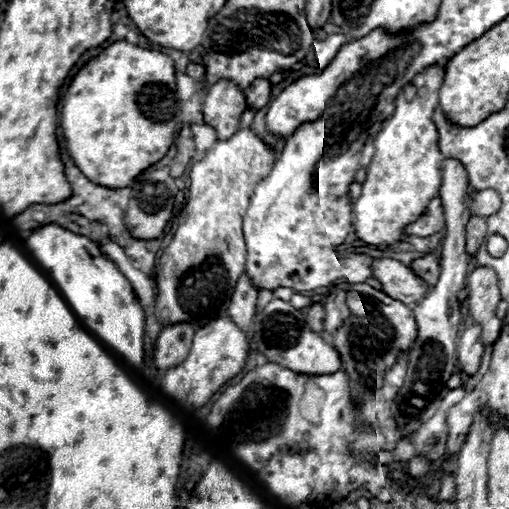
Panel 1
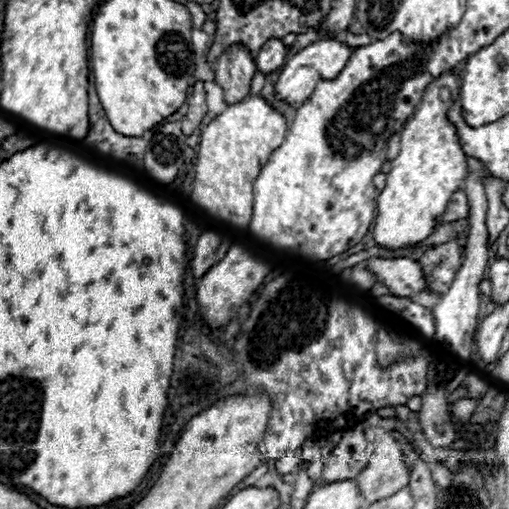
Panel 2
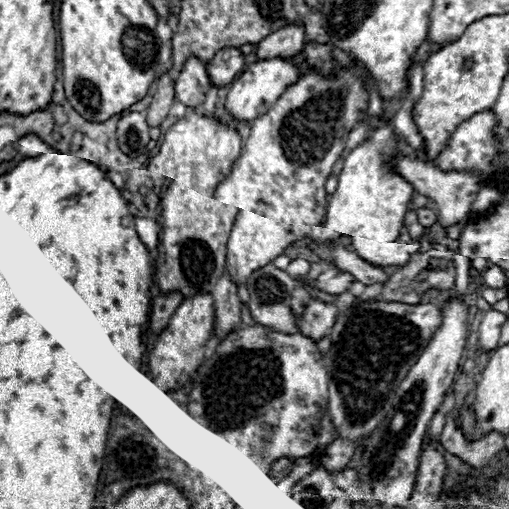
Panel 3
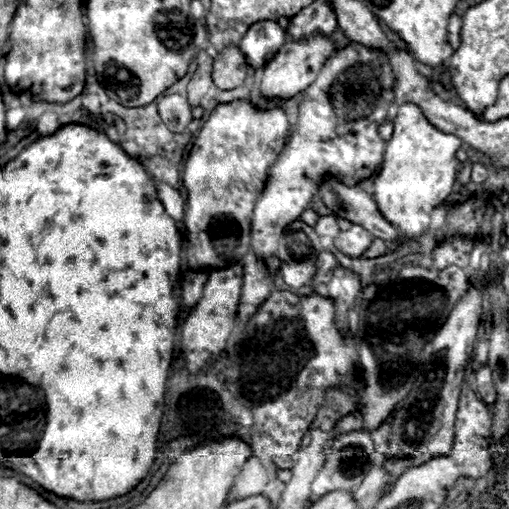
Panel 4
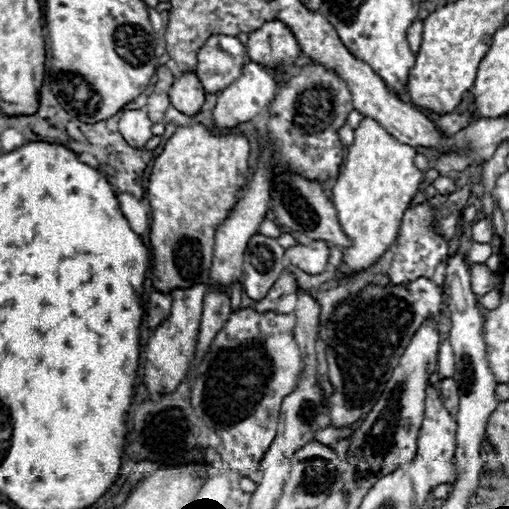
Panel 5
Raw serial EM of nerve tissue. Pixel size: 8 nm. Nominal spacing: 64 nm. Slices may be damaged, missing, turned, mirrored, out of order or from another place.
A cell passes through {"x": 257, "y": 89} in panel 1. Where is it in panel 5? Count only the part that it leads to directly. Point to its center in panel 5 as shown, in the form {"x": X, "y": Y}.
{"x": 219, "y": 63}

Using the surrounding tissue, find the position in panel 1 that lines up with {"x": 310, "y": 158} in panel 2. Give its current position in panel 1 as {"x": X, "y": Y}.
{"x": 291, "y": 200}

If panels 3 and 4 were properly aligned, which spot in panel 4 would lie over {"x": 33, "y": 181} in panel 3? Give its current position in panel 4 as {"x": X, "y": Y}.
{"x": 54, "y": 163}

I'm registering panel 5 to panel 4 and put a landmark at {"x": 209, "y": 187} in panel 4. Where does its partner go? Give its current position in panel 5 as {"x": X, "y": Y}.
{"x": 174, "y": 202}

